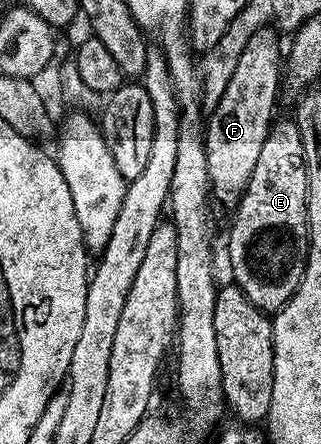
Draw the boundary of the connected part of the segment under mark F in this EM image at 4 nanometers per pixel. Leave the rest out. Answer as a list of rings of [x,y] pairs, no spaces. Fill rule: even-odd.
[[[266,28],[255,32],[251,40],[243,48],[239,60],[235,63],[235,72],[231,72],[231,80],[227,80],[227,88],[223,96],[219,96],[219,104],[208,111],[209,123],[204,123],[205,135],[205,173],[209,182],[211,198],[218,202],[228,212],[236,211],[241,202],[243,192],[251,180],[251,172],[255,172],[255,160],[259,160],[259,148],[263,148],[263,140],[267,140],[269,128],[275,121],[273,109],[277,106],[277,89],[283,86],[283,42],[279,39],[278,31]]]

